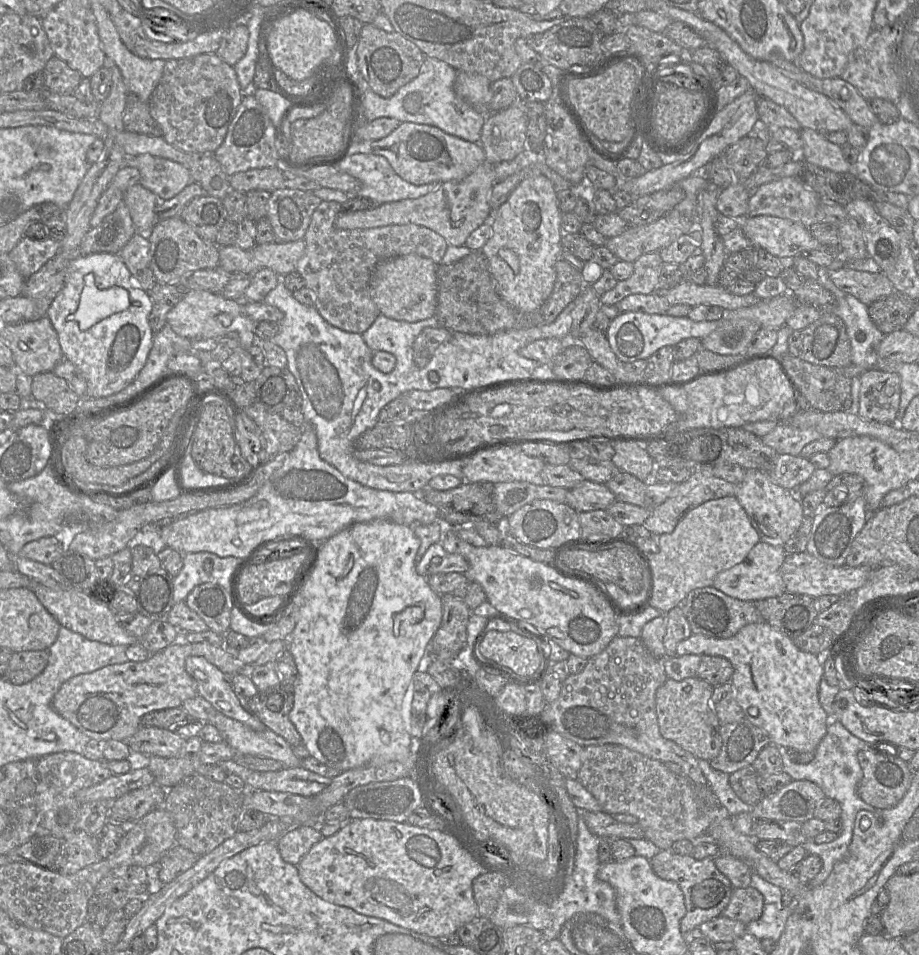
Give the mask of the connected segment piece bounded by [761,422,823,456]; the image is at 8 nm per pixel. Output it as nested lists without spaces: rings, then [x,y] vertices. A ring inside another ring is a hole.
[[[778,422],[776,427],[764,435],[763,443],[774,449],[778,455],[799,456],[808,443],[823,438],[814,428],[799,429],[788,422]]]

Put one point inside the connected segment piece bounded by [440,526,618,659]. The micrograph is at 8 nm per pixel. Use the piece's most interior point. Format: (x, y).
(569, 612)

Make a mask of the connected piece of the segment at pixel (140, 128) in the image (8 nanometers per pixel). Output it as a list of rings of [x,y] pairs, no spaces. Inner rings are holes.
[[[128,93],[123,114],[123,126],[126,131],[162,136],[162,129],[152,118],[148,103],[141,101],[137,95]]]

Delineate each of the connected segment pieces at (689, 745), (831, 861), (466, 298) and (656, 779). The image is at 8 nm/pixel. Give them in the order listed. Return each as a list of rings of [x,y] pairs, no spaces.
[[[698,677],[676,681],[667,678],[656,690],[655,710],[660,734],[675,742],[698,759],[710,761],[720,752],[720,722],[713,710],[711,697],[714,687]]]
[[[830,719],[825,736],[815,750],[814,758],[806,764],[791,761],[787,748],[778,747],[783,762],[783,772],[791,776],[792,780],[807,780],[821,788],[826,797],[836,800],[841,806],[842,829],[838,837],[829,843],[815,843],[807,839],[803,848],[808,854],[818,855],[822,860],[820,872],[808,883],[809,886],[821,885],[830,875],[834,865],[847,856],[849,845],[852,841],[856,815],[861,810],[877,811],[874,807],[864,802],[857,793],[858,785],[863,777],[863,772],[857,759],[859,751],[870,749],[870,744],[851,734],[836,719]]]
[[[472,251],[469,255],[448,265],[438,264],[434,317],[440,327],[451,332],[475,335],[492,335],[500,331],[528,329],[550,324],[569,303],[577,298],[584,287],[581,271],[566,260],[558,259],[555,270],[556,280],[550,296],[537,310],[522,312],[508,304],[498,294],[488,260],[482,251]]]
[[[616,744],[589,745],[581,752],[581,767],[577,780],[598,801],[603,812],[610,815],[627,813],[638,819],[638,824],[644,833],[644,839],[651,841],[661,850],[670,849],[678,840],[693,840],[704,835],[710,824],[722,814],[725,809],[700,808],[700,800],[695,794],[695,784],[683,775],[673,773],[665,763],[650,759],[638,752]]]

